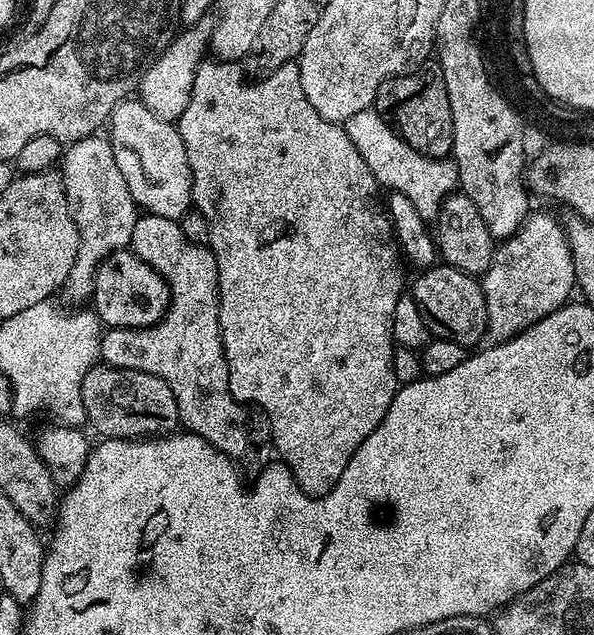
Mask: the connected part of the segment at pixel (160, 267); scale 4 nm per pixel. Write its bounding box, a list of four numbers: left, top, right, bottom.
[100,213,248,457]

